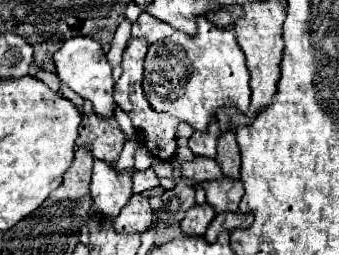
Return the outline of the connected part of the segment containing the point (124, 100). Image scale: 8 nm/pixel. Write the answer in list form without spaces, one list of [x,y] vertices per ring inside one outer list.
[[[132,38],[126,52],[124,52],[124,60],[122,60],[122,76],[114,86],[114,102],[120,106],[120,110],[124,110],[130,120],[134,130],[140,132],[142,136],[142,144],[148,148],[148,152],[160,160],[168,160],[176,154],[176,128],[178,128],[178,120],[166,112],[152,112],[144,92],[142,92],[142,62],[144,56],[148,52],[148,46],[142,38]]]

